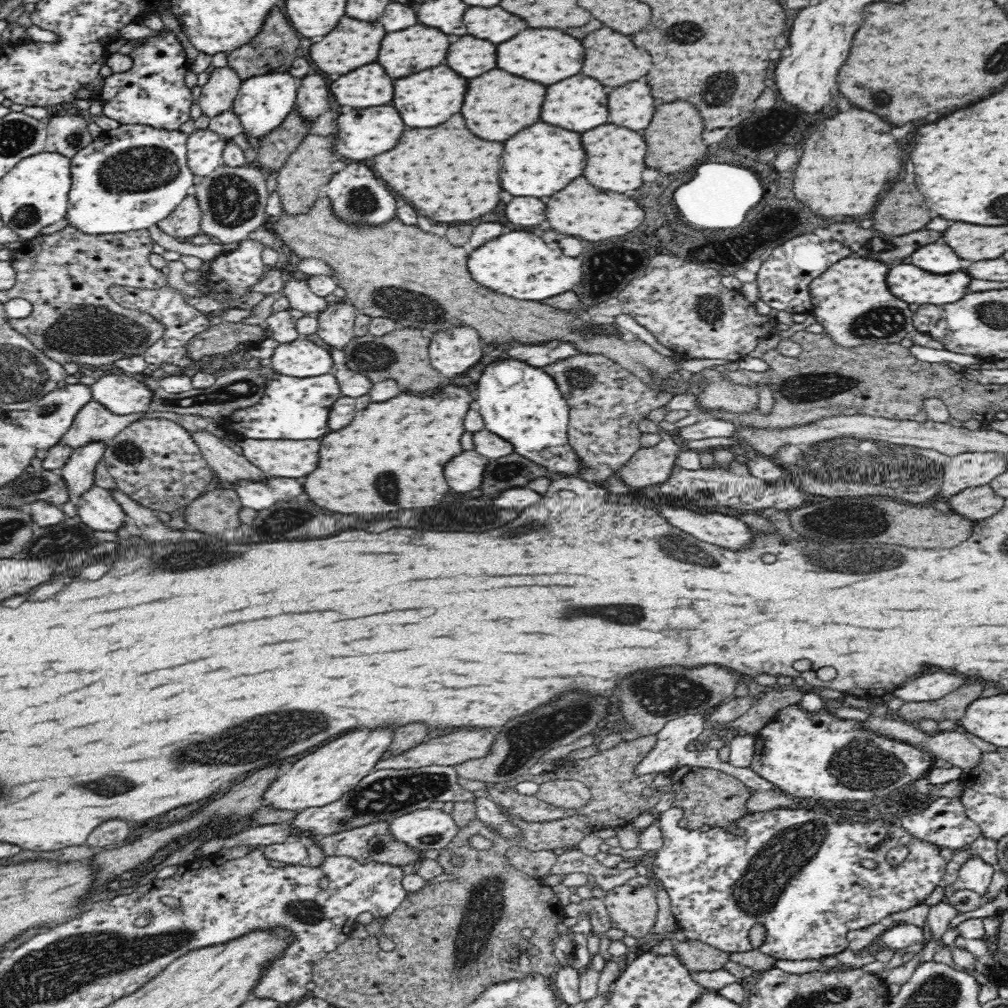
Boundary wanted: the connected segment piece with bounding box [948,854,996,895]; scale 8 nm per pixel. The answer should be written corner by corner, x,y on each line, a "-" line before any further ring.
971,854
968,860
962,864
958,877
948,888
949,891
973,890
979,895
986,894
986,888
993,879
995,867
984,862
977,854

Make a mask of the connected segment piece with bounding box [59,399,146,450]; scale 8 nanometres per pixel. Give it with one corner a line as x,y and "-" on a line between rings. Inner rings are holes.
90,400
74,417
72,426
60,439
60,444
71,446
74,450
84,446
90,440
108,440
114,438
129,424
145,418
145,412
134,414
114,414
97,400

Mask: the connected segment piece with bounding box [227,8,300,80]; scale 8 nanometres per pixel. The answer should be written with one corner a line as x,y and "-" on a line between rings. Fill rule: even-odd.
274,8
270,16
266,16
266,22
262,24
262,30
258,30
258,34
240,46
234,48
227,53
227,66
234,69
237,75
242,79
250,78
250,76
258,76
258,74
268,74
272,71
289,72
292,66
292,60
296,58
294,52
298,48
298,34
296,30
288,24
286,16

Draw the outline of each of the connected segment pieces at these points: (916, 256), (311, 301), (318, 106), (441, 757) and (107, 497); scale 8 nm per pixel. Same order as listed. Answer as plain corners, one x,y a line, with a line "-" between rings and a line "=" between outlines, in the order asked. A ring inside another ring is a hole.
946,244
920,246
911,256
914,266
934,274
950,274
966,269
967,263
=
288,269
285,277
282,293
292,309
302,311
304,315
317,315
327,308
324,297
314,294
300,274
=
320,74
304,76
298,86
295,106
306,120
315,122
326,108
330,108
326,98
328,98
328,84
=
462,730
462,732
454,732
456,738
452,734
443,734
429,739
427,742
422,742
418,746
414,746
406,752
393,755
388,759
380,759
370,773
376,770
402,770
402,769
417,769
425,766
452,766
459,765
474,758
482,758
488,754
492,740
495,738
494,732
484,732
484,730
=
97,482
78,496
77,514
80,520
95,531
118,530
124,523
126,513
120,503

